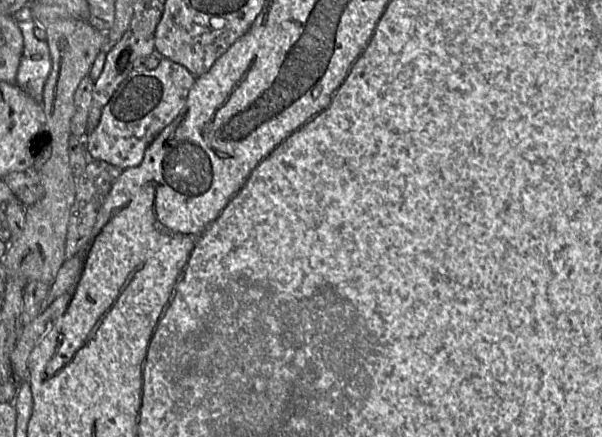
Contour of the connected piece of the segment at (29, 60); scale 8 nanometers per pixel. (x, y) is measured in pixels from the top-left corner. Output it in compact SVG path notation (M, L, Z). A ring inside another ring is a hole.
M33 20L17 23L23 35L24 45L16 83L41 104L44 85L51 71L49 46L45 40L39 40L35 37Z

